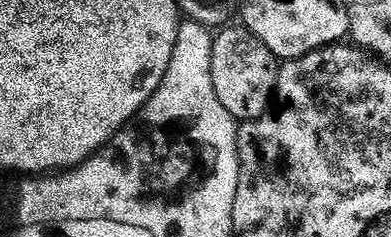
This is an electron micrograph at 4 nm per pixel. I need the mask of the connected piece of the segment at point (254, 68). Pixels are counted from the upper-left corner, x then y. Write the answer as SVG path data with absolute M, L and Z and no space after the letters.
M227 24L214 31L211 43L211 75L217 100L237 120L261 116L268 110L275 93L275 81L280 63L275 54L257 40L252 30L242 24Z

